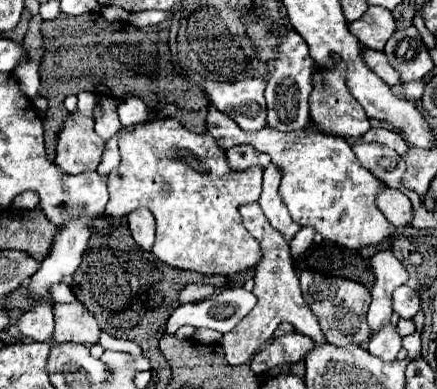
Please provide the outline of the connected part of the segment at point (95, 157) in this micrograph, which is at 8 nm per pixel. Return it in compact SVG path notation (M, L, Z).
M93 92L77 94L77 114L69 114L63 132L57 142L55 164L67 174L81 174L85 170L95 170L101 162L105 142L93 130L93 106L97 104Z

